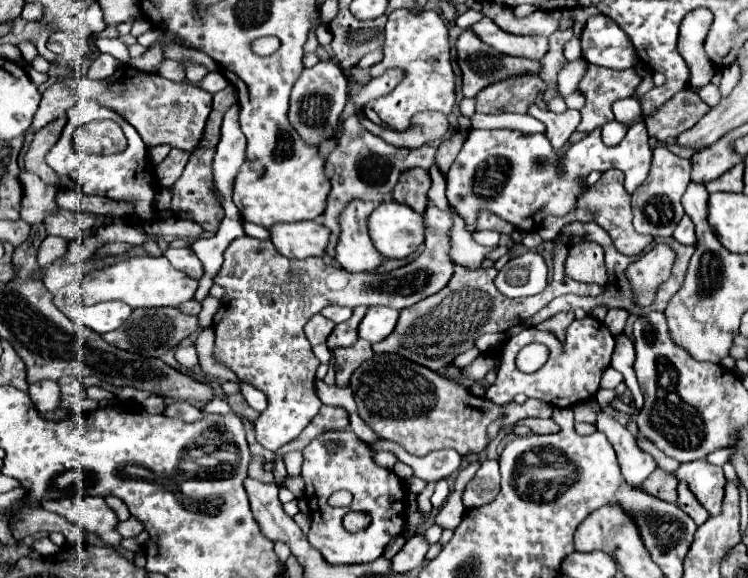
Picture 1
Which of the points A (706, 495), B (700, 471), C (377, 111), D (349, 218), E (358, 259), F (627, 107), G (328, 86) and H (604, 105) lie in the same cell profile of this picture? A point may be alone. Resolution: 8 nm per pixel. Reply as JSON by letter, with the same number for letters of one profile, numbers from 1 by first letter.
{"A":1,"B":1,"C":2,"D":3,"E":3,"F":4,"G":5,"H":6}

